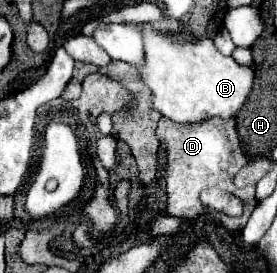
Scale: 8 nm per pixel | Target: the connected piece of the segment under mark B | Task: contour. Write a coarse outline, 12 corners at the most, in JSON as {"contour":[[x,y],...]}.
{"contour":[[146,24],[144,84],[174,122],[236,118],[254,70]]}

